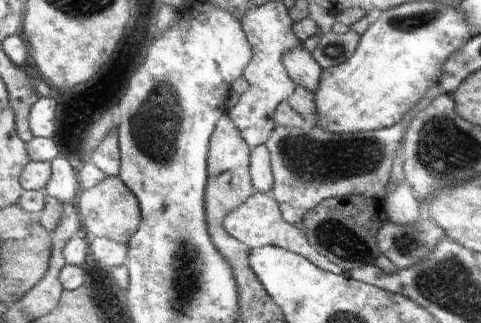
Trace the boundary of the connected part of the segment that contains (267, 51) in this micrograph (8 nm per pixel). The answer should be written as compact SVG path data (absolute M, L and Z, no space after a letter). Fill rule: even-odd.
M268 1L248 8L240 17L240 24L252 47L252 58L243 74L250 88L238 96L234 106L230 106L226 113L234 122L246 146L253 149L265 144L270 138L276 126L273 116L277 106L282 101L287 101L296 88L297 83L288 76L282 64L282 54L301 46L301 42L292 32L293 20L282 2Z

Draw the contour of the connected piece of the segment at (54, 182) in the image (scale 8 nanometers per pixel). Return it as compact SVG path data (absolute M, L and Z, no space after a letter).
M58 155L50 162L51 176L44 187L46 196L52 196L62 204L75 203L80 189L77 173L64 156Z

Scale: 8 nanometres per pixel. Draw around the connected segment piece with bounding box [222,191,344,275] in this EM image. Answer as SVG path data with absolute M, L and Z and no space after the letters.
M255 191L246 202L242 202L238 208L234 208L232 212L228 212L228 216L222 222L222 226L230 236L233 236L238 242L246 244L248 248L260 248L266 245L282 247L284 250L289 250L303 256L306 260L310 260L314 266L326 272L337 275L344 274L343 268L332 264L326 256L322 256L320 252L316 252L310 246L310 243L306 240L306 236L304 236L304 231L282 218L278 203L272 198L270 193Z

